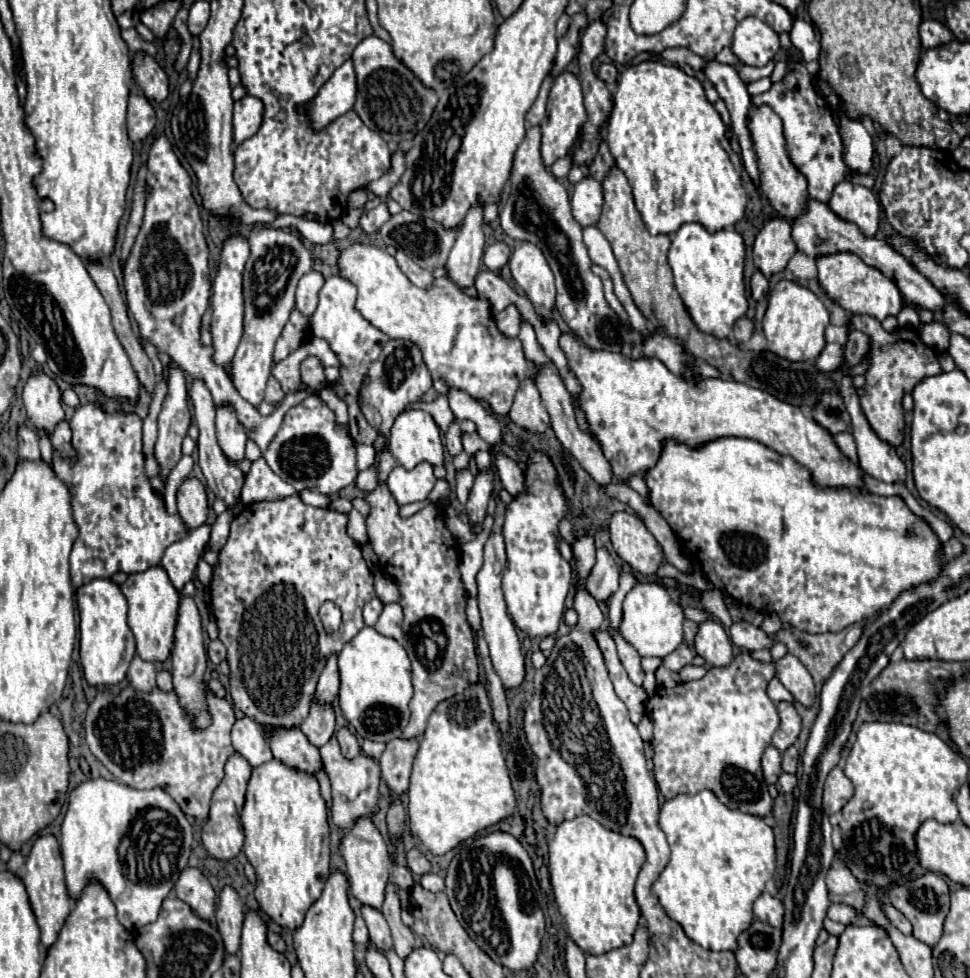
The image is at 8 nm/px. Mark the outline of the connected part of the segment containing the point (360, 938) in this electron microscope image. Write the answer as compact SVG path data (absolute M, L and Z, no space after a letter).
M356 916L356 924L354 924L354 942L368 944L368 930L366 930L366 924L360 916Z

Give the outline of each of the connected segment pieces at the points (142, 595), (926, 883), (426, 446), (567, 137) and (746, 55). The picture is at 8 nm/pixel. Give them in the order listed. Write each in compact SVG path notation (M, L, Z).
M152 566L144 572L130 574L120 588L128 600L128 626L134 632L138 654L144 656L144 660L152 662L166 660L174 644L174 628L180 602L180 594L176 588L172 588L168 574L162 566Z
M926 872L924 876L904 884L904 886L896 886L890 890L890 902L894 908L898 908L912 924L912 936L928 946L934 946L940 936L942 936L942 924L944 918L948 914L948 906L950 906L950 898L948 898L948 884L944 882L942 876L934 874L934 872Z
M406 410L406 412L402 412L396 418L394 426L392 426L390 452L394 454L394 458L404 468L414 468L416 464L420 464L420 460L428 460L432 466L442 464L444 462L444 446L442 446L440 430L438 430L434 418L424 410Z
M562 72L552 84L546 108L548 108L548 120L540 126L540 130L542 130L542 150L540 152L542 152L544 164L552 164L558 158L568 154L568 150L572 148L572 144L580 132L580 126L586 120L584 94L582 94L582 86L580 86L578 76L574 76L572 72Z
M744 18L734 32L732 52L748 66L764 66L780 48L778 34L760 18Z

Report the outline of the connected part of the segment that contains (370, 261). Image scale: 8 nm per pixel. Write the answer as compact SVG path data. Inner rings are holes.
M352 244L346 248L340 254L338 266L340 276L356 284L356 308L368 322L390 338L416 344L434 380L444 380L450 388L458 388L474 400L488 402L494 414L506 416L518 384L538 376L538 366L524 356L522 342L498 330L488 298L472 298L460 292L448 278L438 278L430 288L418 288L402 274L392 254L370 244Z

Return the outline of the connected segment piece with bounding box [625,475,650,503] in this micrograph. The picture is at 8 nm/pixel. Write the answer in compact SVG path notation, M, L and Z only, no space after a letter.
M642 475L632 476L632 478L626 480L625 484L636 490L648 503L650 503L650 492Z

